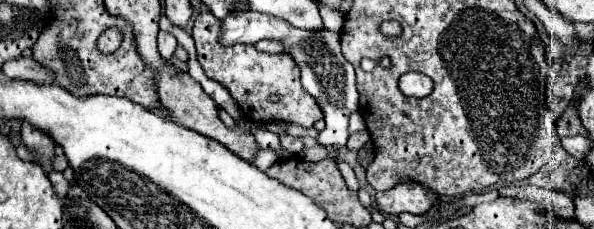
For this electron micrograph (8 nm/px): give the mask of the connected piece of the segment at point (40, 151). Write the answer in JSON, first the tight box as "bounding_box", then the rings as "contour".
{"bounding_box":[22,122,54,170],"contour":[[[22,122],[22,140],[30,150],[38,154],[38,162],[48,170],[54,152],[54,140],[48,138],[46,132],[42,134],[36,126],[30,126],[28,122]]]}

